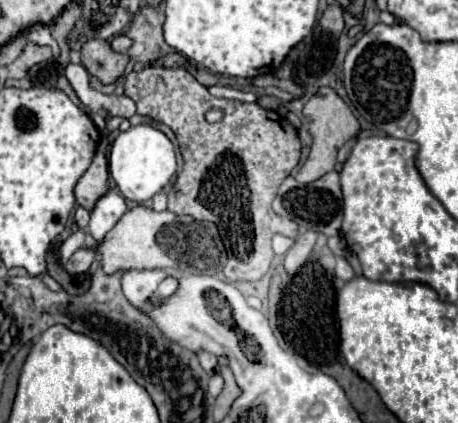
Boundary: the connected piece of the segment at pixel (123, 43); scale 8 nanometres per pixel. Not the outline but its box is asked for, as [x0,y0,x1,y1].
[110,34,132,54]

